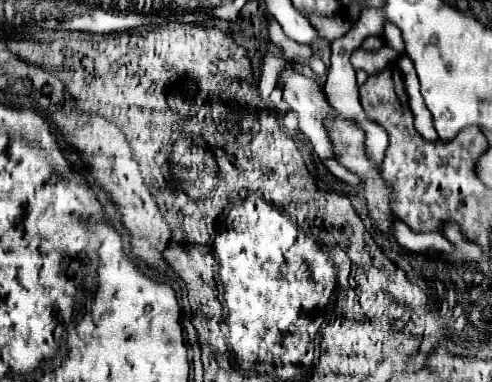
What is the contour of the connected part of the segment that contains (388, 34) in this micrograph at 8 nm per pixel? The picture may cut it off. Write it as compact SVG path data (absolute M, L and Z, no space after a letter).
M385 23L385 29L383 29L383 39L389 47L397 49L399 53L405 53L405 47L403 47L403 39L401 39L401 31L393 25L393 23Z

